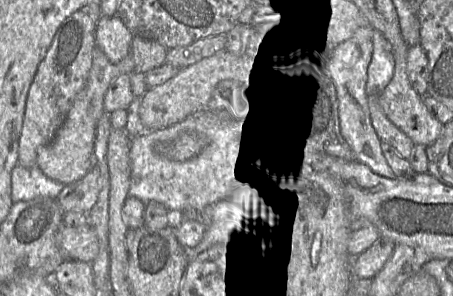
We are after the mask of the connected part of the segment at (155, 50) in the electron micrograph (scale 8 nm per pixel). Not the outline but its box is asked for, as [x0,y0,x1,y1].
[130,36,168,74]

